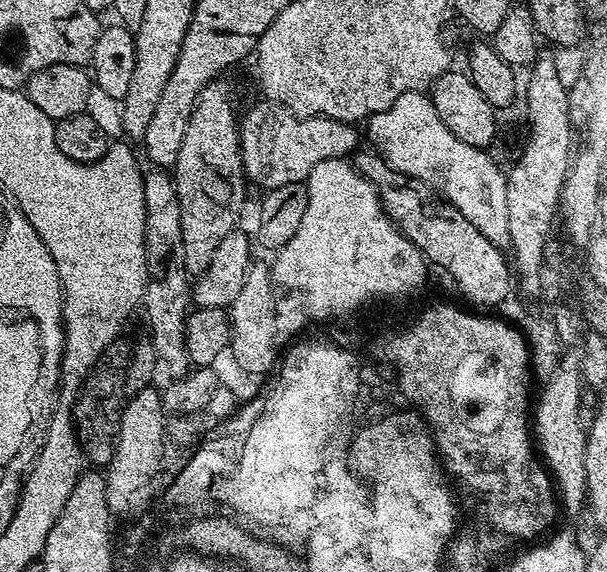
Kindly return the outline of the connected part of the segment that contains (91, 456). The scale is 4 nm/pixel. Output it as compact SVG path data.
M119 340L118 342L112 344L112 347L100 357L100 360L98 360L87 375L87 377L84 379L81 387L81 391L79 395L77 396L76 400L74 401L74 407L72 409L72 416L74 416L74 423L73 427L76 431L76 437L77 437L77 442L80 443L81 449L84 451L85 459L92 465L92 463L98 465L95 467L98 468L106 468L109 463L111 463L116 457L116 446L117 446L117 441L120 439L120 426L121 426L121 412L126 404L126 373L129 368L129 357L130 357L130 348L125 345L125 341Z

